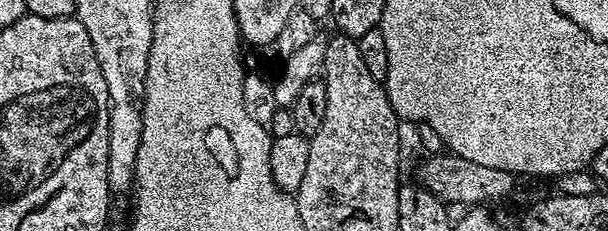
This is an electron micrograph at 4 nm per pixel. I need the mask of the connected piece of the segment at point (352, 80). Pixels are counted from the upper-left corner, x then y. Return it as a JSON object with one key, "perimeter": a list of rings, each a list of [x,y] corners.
{"perimeter":[[[335,34],[332,40],[328,39],[326,41],[327,53],[323,59],[323,70],[321,73],[321,79],[324,84],[327,85],[327,93],[329,94],[329,99],[325,102],[325,126],[389,126],[389,112],[395,112],[393,106],[389,102],[387,97],[386,87],[377,79],[373,78],[373,74],[369,74],[369,69],[366,68],[365,62],[361,58],[361,50],[359,49],[358,39],[345,36],[342,34]]]}

